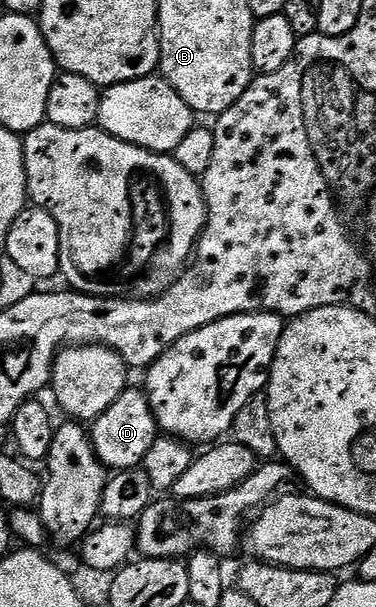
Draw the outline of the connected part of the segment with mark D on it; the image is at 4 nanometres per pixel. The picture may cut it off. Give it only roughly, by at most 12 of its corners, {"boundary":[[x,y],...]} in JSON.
{"boundary":[[129,387],[90,422],[99,462],[140,468],[161,430],[146,392]]}

